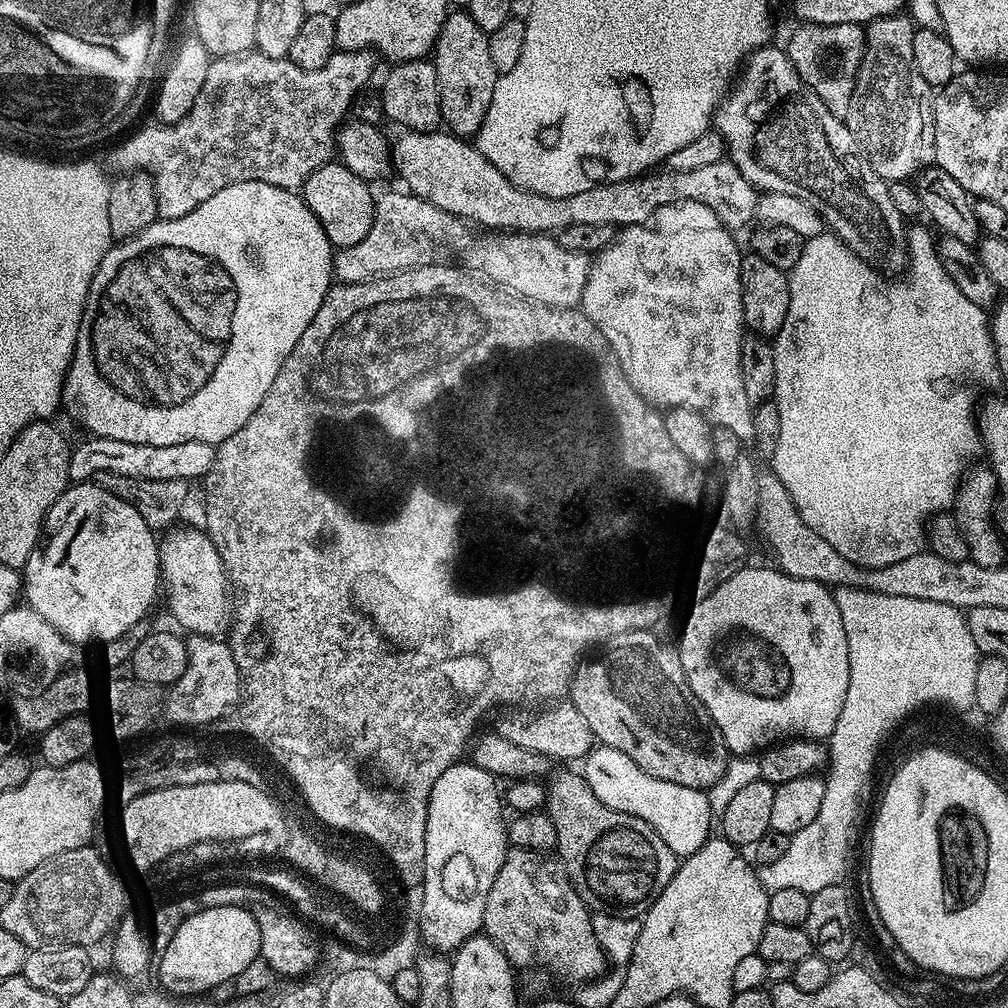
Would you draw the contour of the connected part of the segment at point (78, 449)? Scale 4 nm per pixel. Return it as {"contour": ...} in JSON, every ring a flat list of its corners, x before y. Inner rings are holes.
{"contour":[[92,436,72,448,68,467,68,479,72,482,88,482,102,472,113,472,135,480,186,480,203,481,216,464,216,448,197,440,178,442,174,446,150,446,138,442,118,442,118,438]]}

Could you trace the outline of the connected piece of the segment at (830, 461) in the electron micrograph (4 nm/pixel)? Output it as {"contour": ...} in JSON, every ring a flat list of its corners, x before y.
{"contour":[[908,228,908,251,908,281,905,284,891,284,888,281,891,279,881,275,867,260,854,255,836,236,821,234,807,237,802,254,788,277,790,310,772,344,776,383,774,402,778,406,779,434,776,448,770,454,771,471,786,486,802,519,822,538,826,538,826,542,830,542,838,554,861,568,889,568,894,562,902,562,902,558,910,558,910,554,925,551,926,525,933,516,955,505,956,493,966,469,975,461,972,459,982,452,976,387,981,384,984,388,992,388,1001,383,989,313,970,302,970,298,958,290,942,266,937,241,934,236,932,240,926,229]]}

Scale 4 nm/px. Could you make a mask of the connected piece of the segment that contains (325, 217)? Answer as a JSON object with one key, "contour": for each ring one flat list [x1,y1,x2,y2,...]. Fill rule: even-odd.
{"contour":[[333,162,314,170,302,189,302,195,306,206,318,218,322,230,326,230,326,236,333,249,339,250,358,246,366,234,370,234,370,228,376,214,377,197,372,196,369,181,358,178,354,170,350,170,343,162]]}

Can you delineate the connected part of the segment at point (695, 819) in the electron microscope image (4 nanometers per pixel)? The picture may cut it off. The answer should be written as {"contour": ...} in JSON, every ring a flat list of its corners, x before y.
{"contour":[[593,747,582,761,582,775,594,794,598,794,598,800,606,802,610,810,622,810,622,814,634,814,634,818,650,822,650,826,654,826,662,842,670,846,677,858,702,850,702,846,713,835,714,813,707,791,654,778,646,774,646,770,637,766,629,756,622,754,622,750]]}

